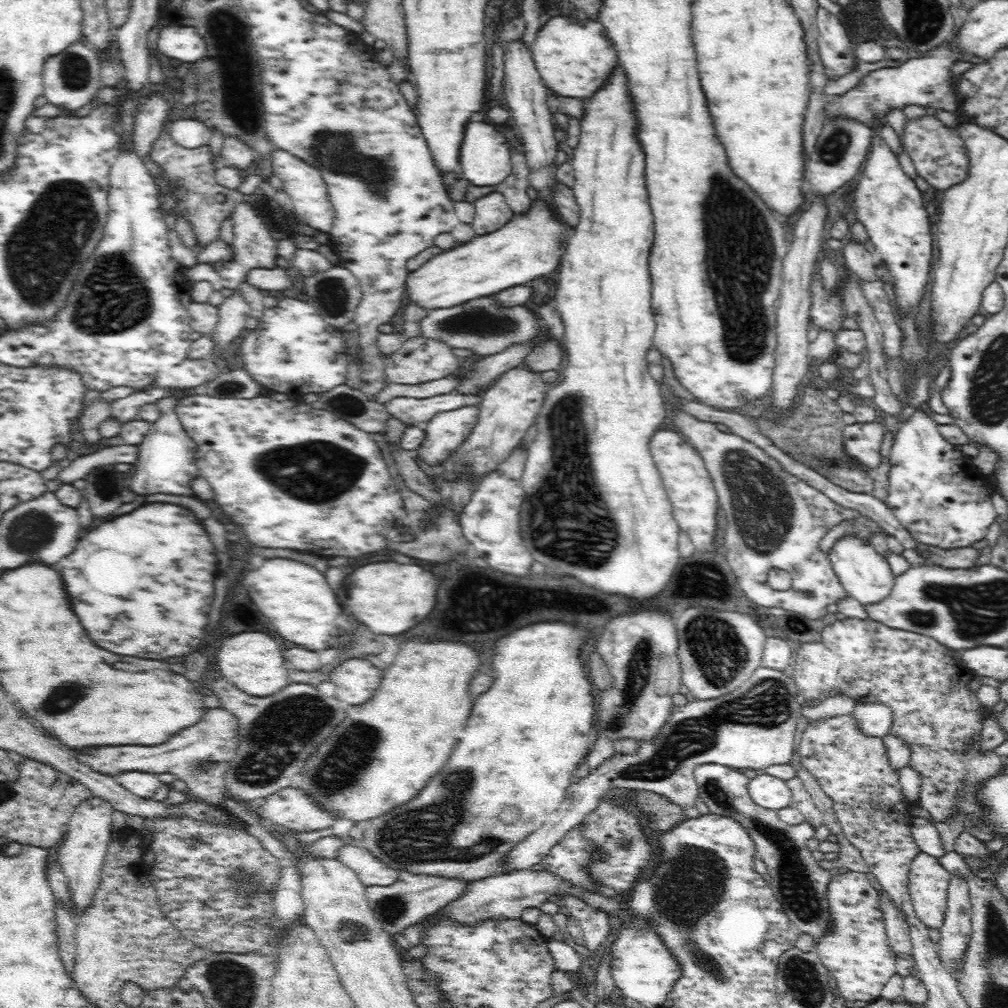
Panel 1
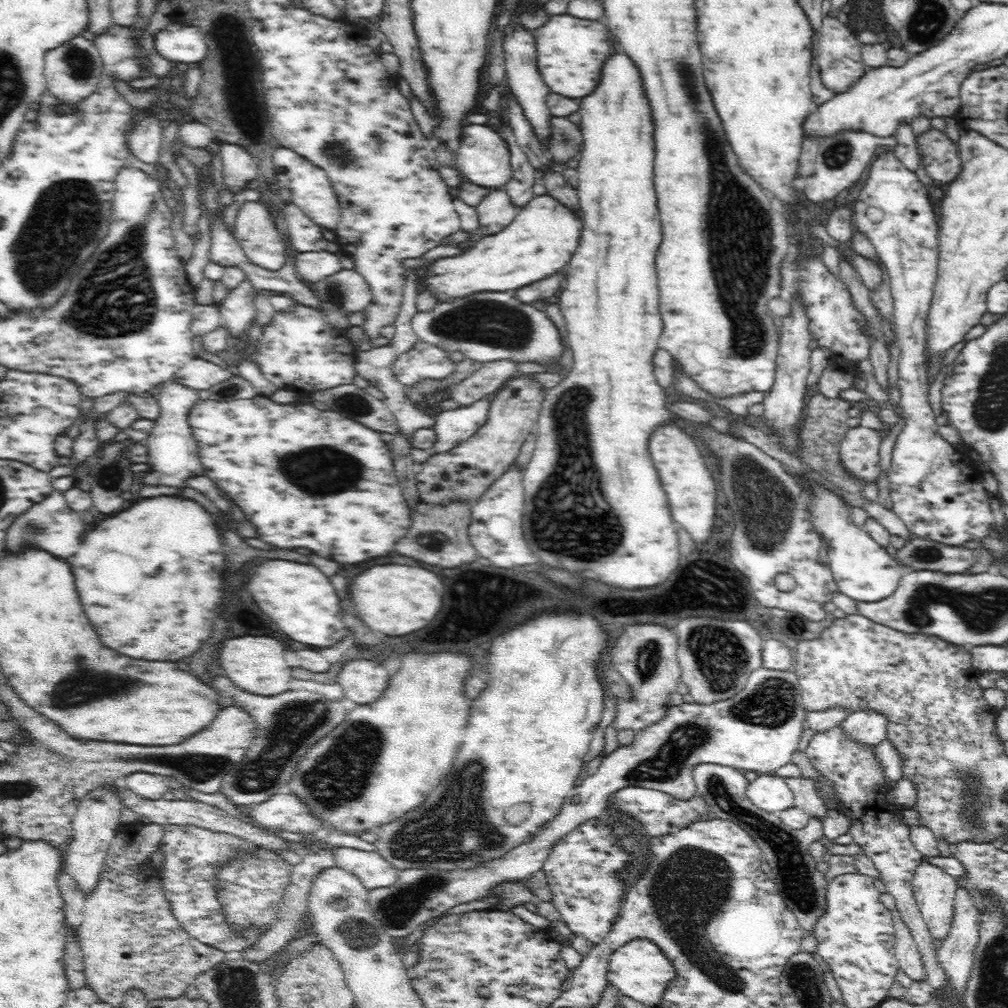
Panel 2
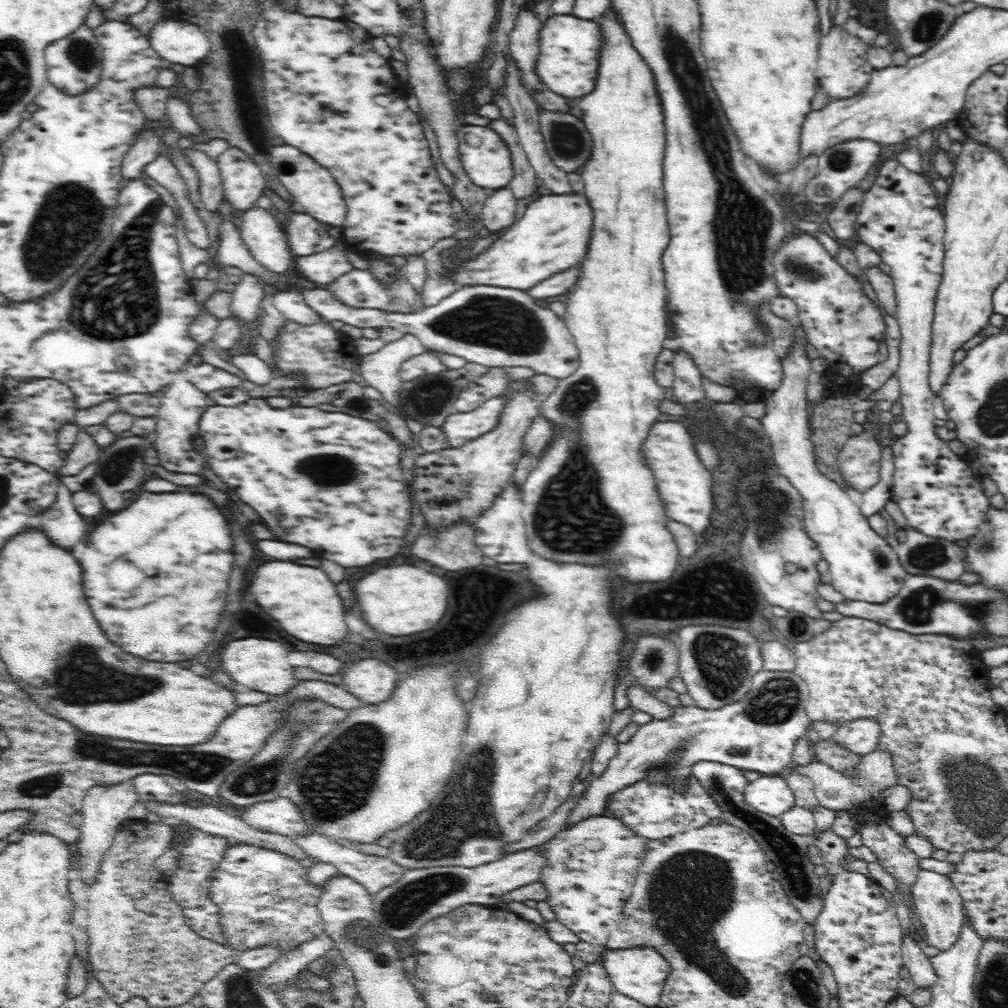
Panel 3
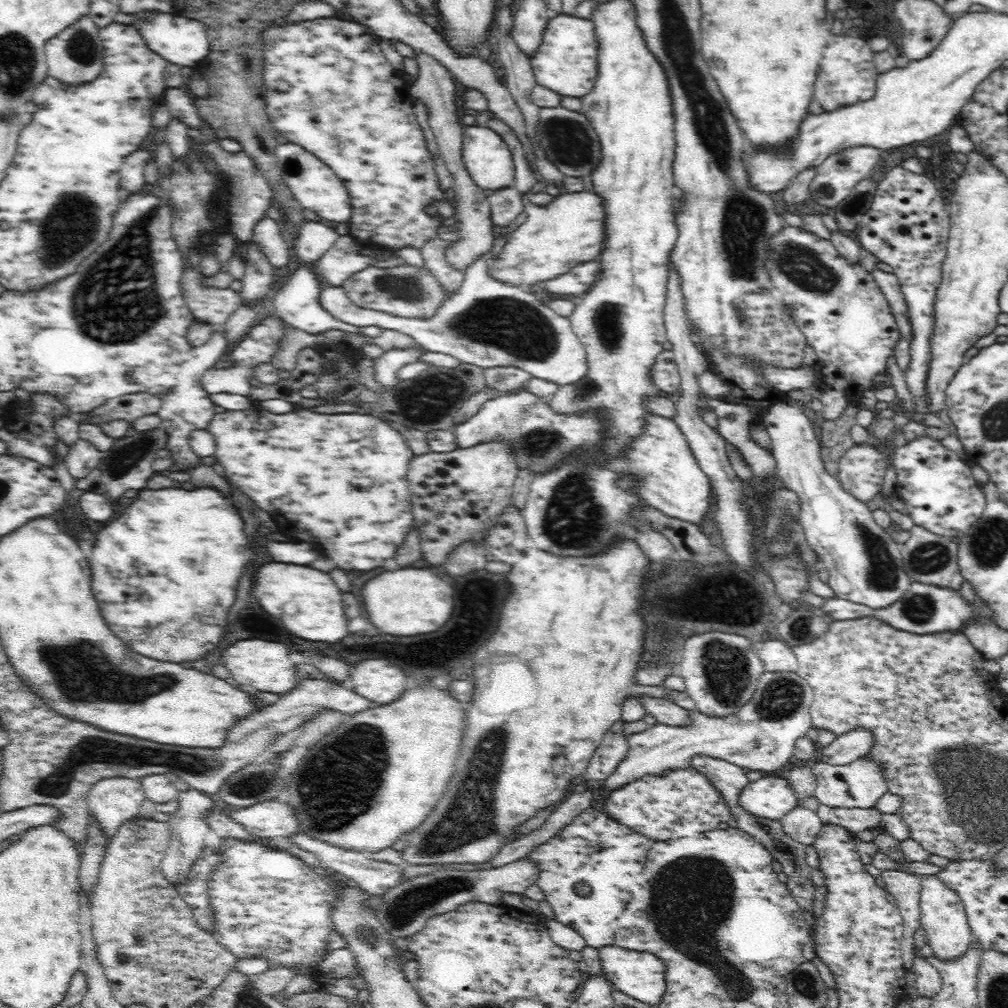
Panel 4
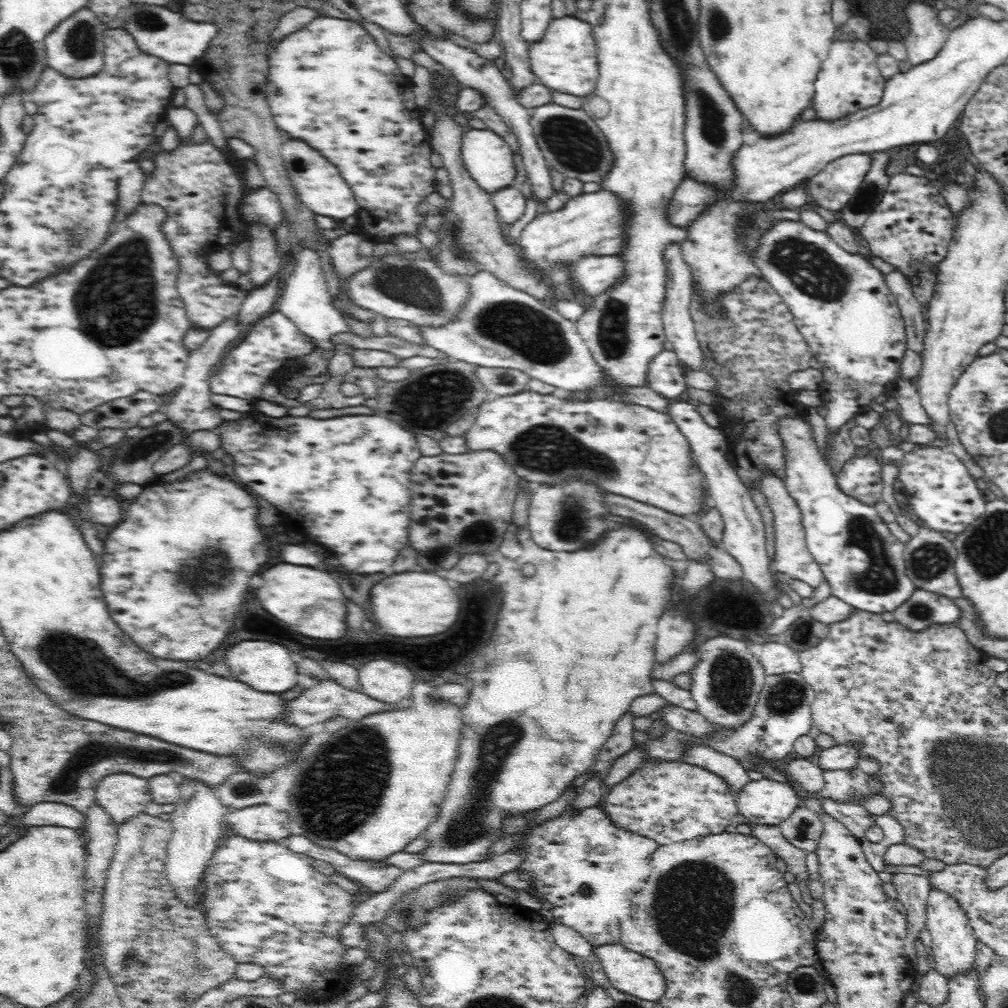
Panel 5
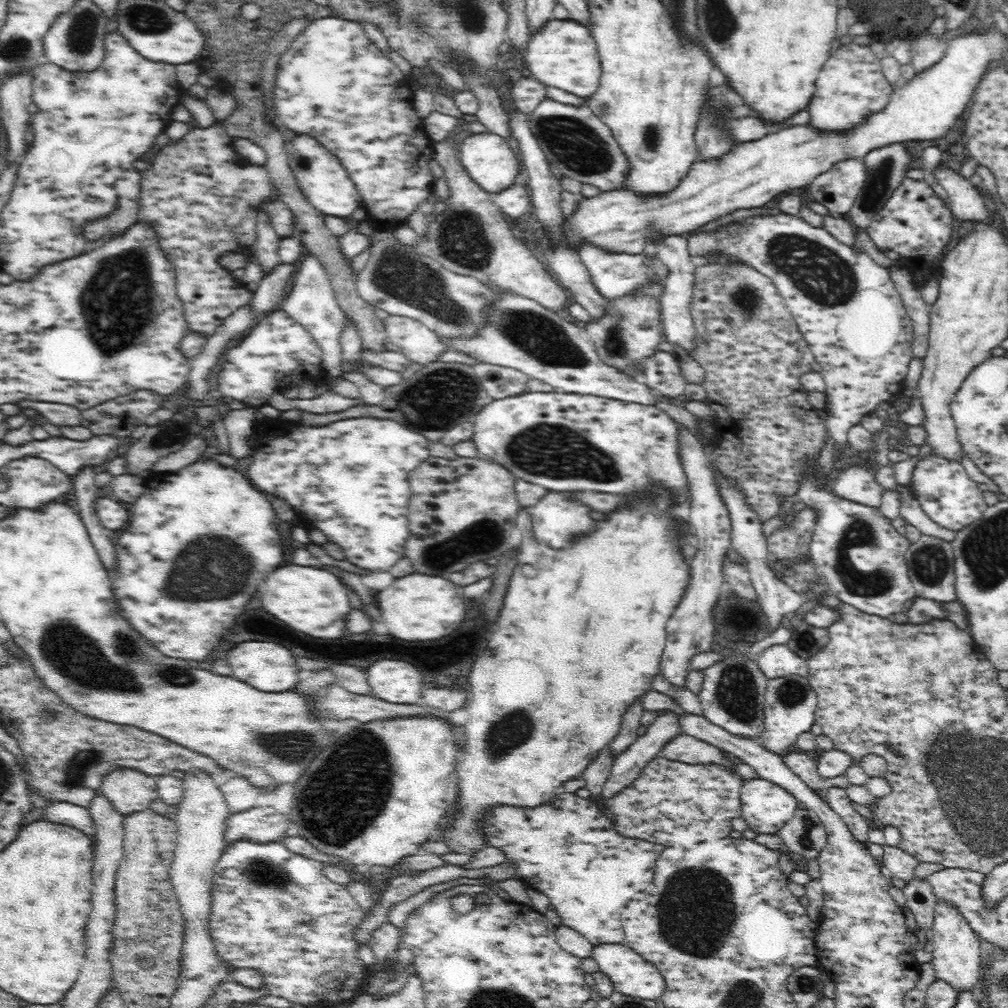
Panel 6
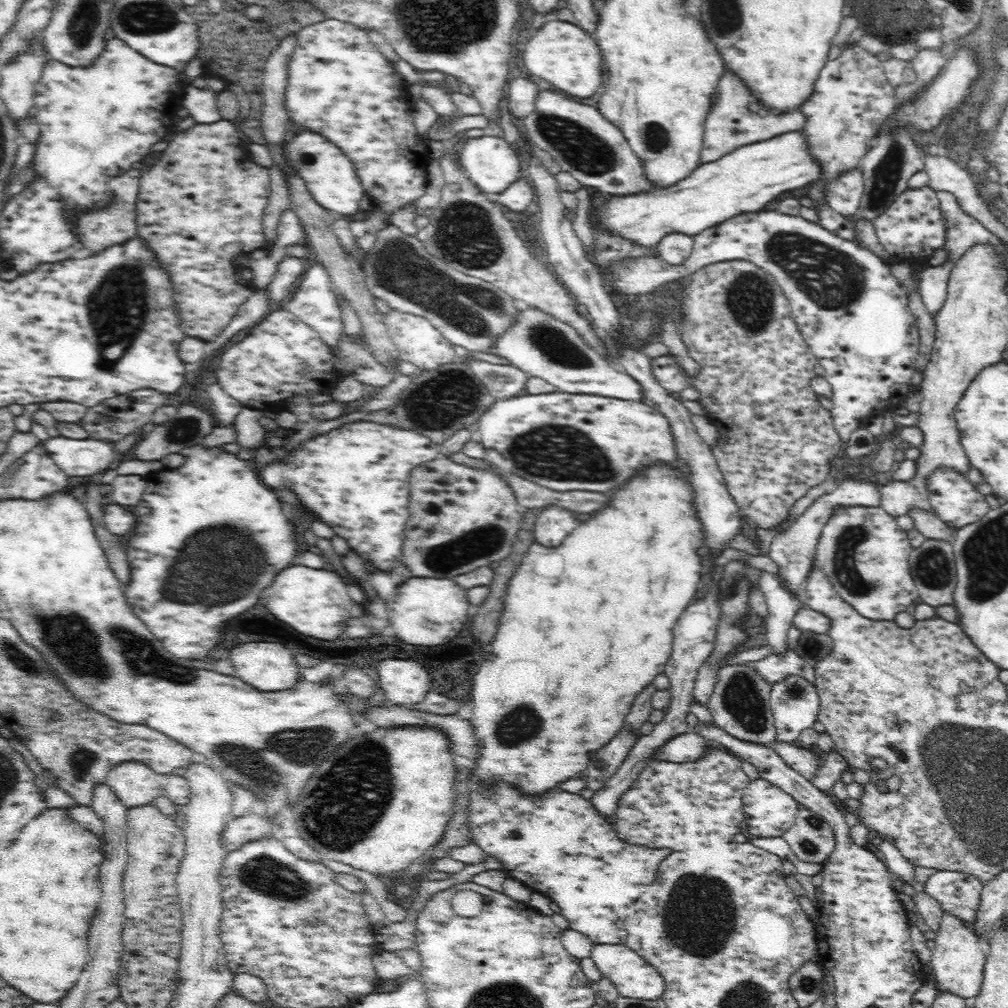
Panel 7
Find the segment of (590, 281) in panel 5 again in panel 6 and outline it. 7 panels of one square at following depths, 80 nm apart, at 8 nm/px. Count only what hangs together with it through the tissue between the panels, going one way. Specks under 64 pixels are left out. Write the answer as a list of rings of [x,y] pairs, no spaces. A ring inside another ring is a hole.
[[[587,244],[582,247],[579,255],[581,261],[585,263],[586,268],[590,271],[596,288],[599,288],[601,293],[608,299],[632,293],[640,285],[644,286],[646,282],[660,282],[662,284],[670,276],[668,266],[663,264],[657,256],[649,256],[646,253],[608,253],[601,250],[600,247]]]

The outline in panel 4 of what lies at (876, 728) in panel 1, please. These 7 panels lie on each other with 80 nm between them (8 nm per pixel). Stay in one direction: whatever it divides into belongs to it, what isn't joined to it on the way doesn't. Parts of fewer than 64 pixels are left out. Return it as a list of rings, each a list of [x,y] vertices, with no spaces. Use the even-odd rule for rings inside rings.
[[[856,729],[836,737],[828,746],[820,751],[820,760],[823,764],[831,766],[848,766],[864,758],[872,748],[872,733],[866,729]]]

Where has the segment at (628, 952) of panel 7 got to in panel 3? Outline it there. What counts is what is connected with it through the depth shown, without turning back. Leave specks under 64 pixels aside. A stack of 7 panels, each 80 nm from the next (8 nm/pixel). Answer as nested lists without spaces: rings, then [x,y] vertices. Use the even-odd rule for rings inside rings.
[[[632,947],[627,949],[607,949],[599,958],[606,969],[613,988],[628,998],[633,998],[646,1006],[657,1006],[663,994],[663,986],[670,974],[670,963],[652,947]]]

